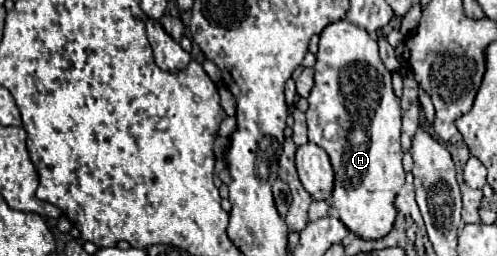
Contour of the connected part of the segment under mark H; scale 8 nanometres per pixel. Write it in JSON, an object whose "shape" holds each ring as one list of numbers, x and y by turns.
{"shape":[[347,19,331,23,321,33,315,71,315,87,309,95,307,109,307,125,309,125,309,141,317,143,331,157,331,165,335,169,335,189,331,195,331,207,337,209,339,219,349,227,349,231,361,235,363,239,379,239,387,235,393,227,393,219,397,215,393,207,393,199,397,191,405,183,405,171,401,167,401,103,393,93,391,71,383,65,377,41,369,37,369,33]]}

